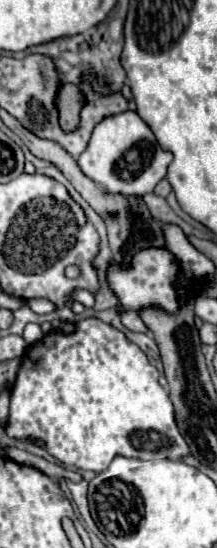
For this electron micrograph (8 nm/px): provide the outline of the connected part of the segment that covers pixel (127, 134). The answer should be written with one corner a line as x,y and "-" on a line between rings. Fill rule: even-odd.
127,110
115,116
105,116
93,128
85,152
77,158
77,166
87,178
101,184
107,192
123,196
145,196
151,194
157,182
165,178
171,158
171,152
157,144
155,134
147,122
143,122
137,112

